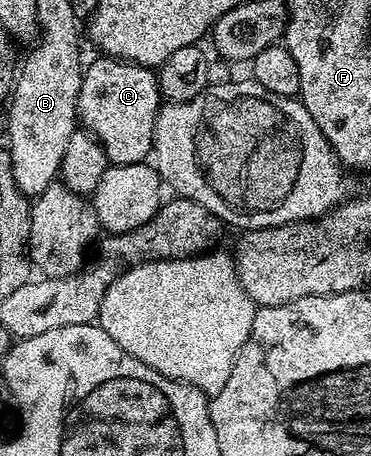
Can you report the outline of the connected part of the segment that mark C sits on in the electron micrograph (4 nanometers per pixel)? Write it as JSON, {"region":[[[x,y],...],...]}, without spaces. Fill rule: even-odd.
{"region":[[[101,55],[92,65],[83,69],[82,86],[78,90],[78,106],[76,115],[83,131],[92,133],[104,147],[108,155],[109,165],[142,164],[152,155],[152,139],[156,116],[160,113],[162,97],[157,73],[141,64],[133,64],[131,60],[117,60],[115,56]]]}

